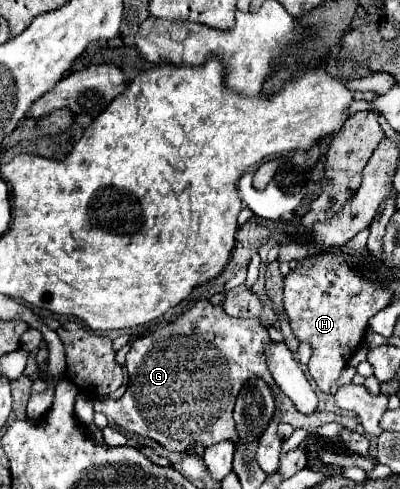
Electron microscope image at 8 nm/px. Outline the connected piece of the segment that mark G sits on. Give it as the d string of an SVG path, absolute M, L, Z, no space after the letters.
M201 299L175 321L131 343L125 363L129 371L129 387L125 395L119 401L95 399L95 411L107 415L107 419L115 423L121 431L149 437L159 445L167 447L169 451L189 451L195 445L209 447L223 439L237 441L233 407L239 389L251 377L265 379L269 387L275 385L265 365L265 343L269 343L269 335L259 319L229 317L221 305L211 305L209 301Z

